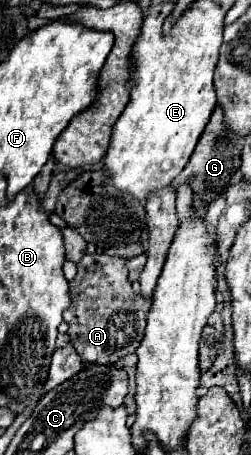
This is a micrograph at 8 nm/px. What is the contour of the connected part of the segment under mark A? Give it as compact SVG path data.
M86 254L78 262L78 274L70 280L72 304L64 314L68 322L70 344L76 348L84 362L118 362L134 352L142 342L146 328L146 312L150 302L132 292L128 280L126 260L108 254Z

